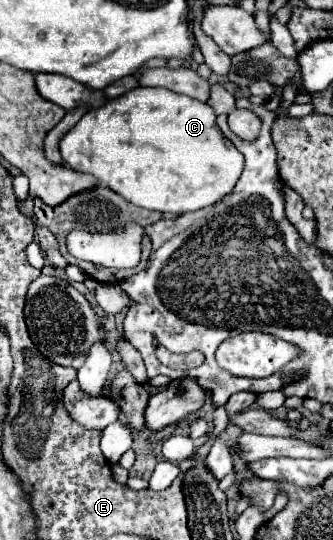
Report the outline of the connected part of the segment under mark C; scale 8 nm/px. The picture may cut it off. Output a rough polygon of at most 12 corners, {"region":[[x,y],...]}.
{"region":[[140,86],[60,140],[68,166],[174,216],[232,192],[214,110]]}

